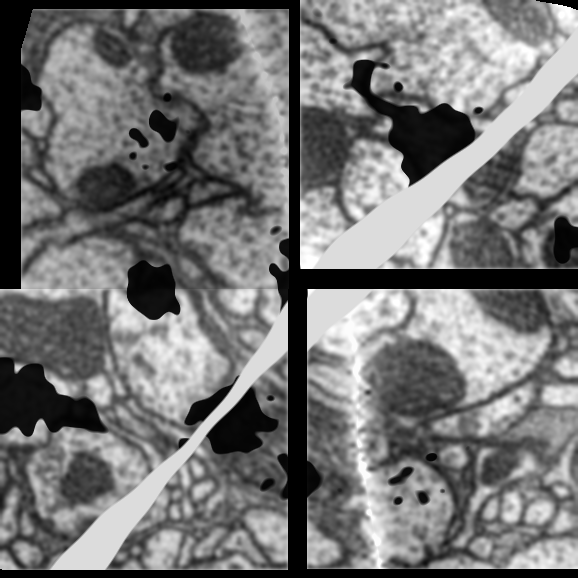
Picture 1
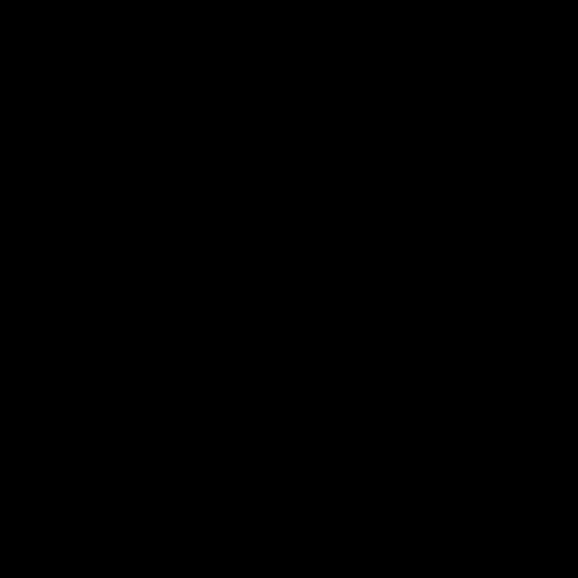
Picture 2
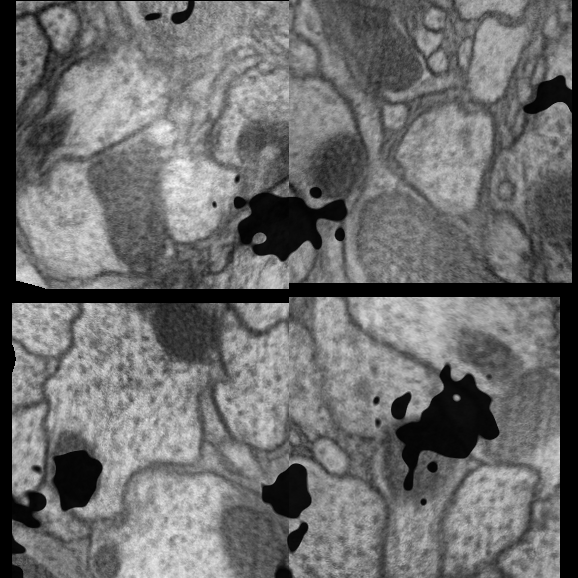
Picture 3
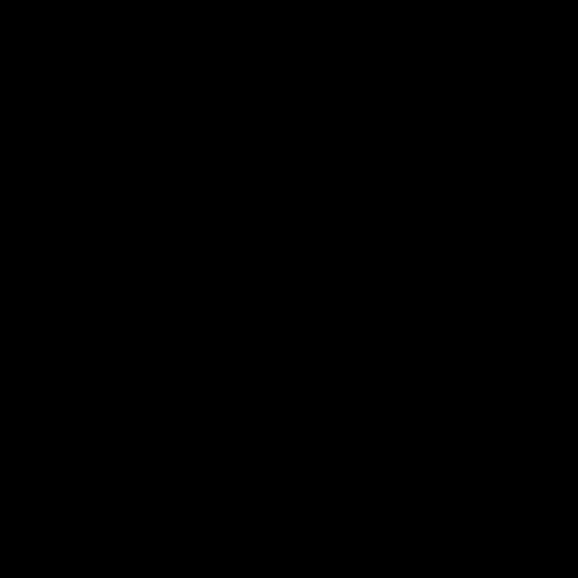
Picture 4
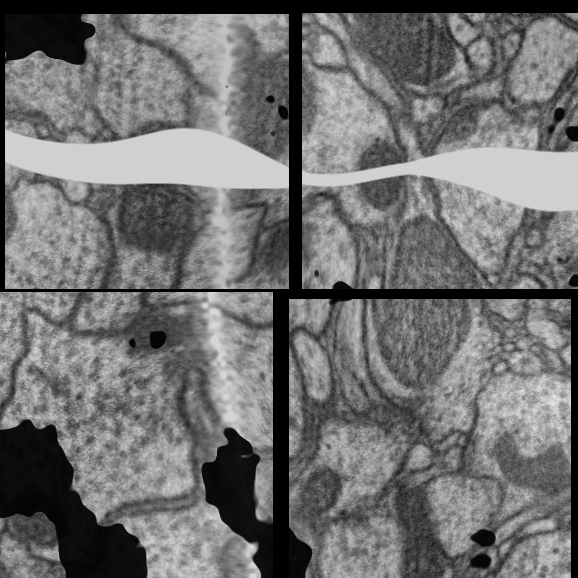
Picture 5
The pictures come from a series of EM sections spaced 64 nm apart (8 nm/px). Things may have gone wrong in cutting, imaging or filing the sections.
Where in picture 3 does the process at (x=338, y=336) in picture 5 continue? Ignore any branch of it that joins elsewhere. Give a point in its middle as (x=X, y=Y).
(x=333, y=247)

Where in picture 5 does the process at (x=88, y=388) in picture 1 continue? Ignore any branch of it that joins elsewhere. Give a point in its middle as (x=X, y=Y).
(x=418, y=457)

